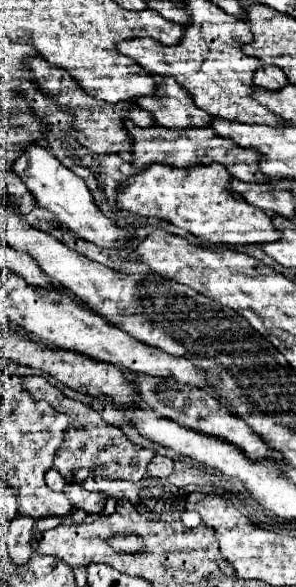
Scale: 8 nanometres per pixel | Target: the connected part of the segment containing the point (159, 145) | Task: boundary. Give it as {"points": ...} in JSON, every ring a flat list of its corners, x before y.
{"points":[[126,121,126,129,130,137,134,139,132,145,132,155,134,155,134,167,146,169,154,163,170,165,170,167,194,167,194,165,210,165,210,163,222,163,236,179,246,181,246,183,266,183,268,177,258,169,260,163,260,153,252,149,242,149,238,147,232,139,224,139,216,135,210,127,202,129,186,129,186,131,170,131,166,127,148,127,140,129,132,125,132,121]]}

